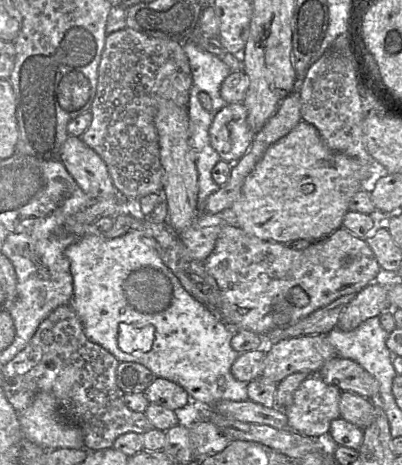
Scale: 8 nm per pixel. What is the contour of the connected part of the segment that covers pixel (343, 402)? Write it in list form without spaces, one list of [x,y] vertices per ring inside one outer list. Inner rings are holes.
[[[343,391],[339,397],[340,418],[364,430],[374,420],[373,403],[356,393]]]

